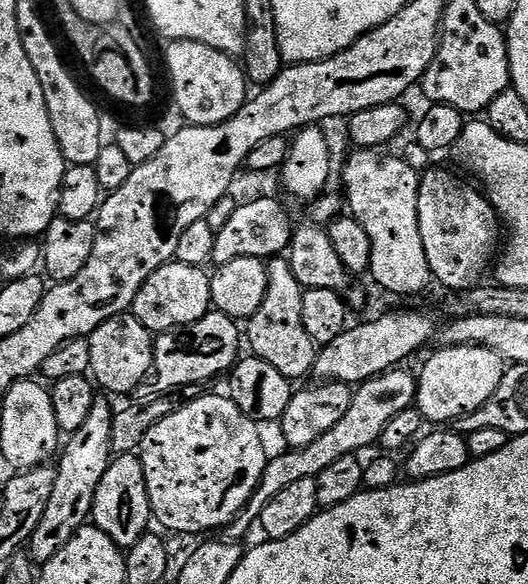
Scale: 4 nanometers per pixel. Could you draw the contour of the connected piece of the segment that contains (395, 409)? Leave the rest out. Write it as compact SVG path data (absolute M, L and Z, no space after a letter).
M394 368L377 378L369 378L360 383L353 391L351 408L347 408L343 420L339 420L339 424L335 424L335 428L331 428L331 432L323 432L323 436L319 436L319 440L315 440L315 444L307 444L307 448L302 450L289 448L284 451L286 454L277 454L274 458L272 455L266 461L265 471L251 500L228 525L228 537L233 540L244 539L244 534L252 526L254 529L258 525L263 508L267 508L267 504L271 504L271 500L275 496L279 496L279 492L283 492L283 488L288 488L291 484L296 484L297 481L304 478L317 478L319 472L323 472L323 468L327 468L330 464L335 464L335 460L339 460L339 456L360 455L361 450L367 449L368 446L376 447L383 436L383 428L387 428L387 424L391 424L393 417L399 416L399 412L414 405L416 401L417 378L409 375L405 368Z

